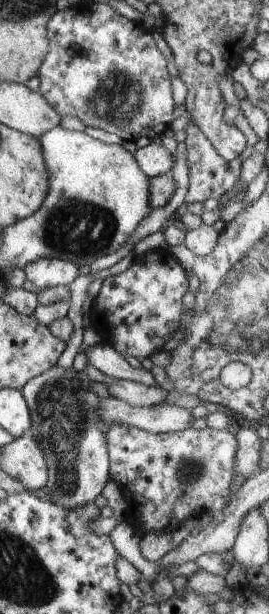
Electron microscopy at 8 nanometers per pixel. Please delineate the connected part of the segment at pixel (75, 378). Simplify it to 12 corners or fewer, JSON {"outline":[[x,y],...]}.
{"outline":[[82,363],[20,391],[51,502],[93,503],[111,475]]}

